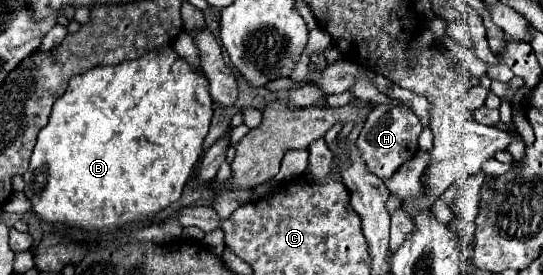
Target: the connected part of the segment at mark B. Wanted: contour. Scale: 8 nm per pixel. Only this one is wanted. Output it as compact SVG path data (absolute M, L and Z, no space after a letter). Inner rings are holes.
M167 47L161 51L149 51L139 59L125 61L125 63L119 63L115 67L91 67L87 73L71 77L67 91L55 101L49 123L39 131L39 139L37 139L37 145L33 149L33 155L31 155L29 171L23 175L23 179L25 179L25 191L23 193L33 203L33 211L43 221L49 221L56 227L65 228L67 226L67 229L83 231L84 234L89 234L97 229L113 229L113 227L119 227L119 225L131 223L131 221L149 219L157 211L165 209L167 205L171 205L173 201L177 201L181 197L185 181L189 179L193 165L197 163L197 159L201 155L203 139L209 131L211 117L213 117L213 99L209 95L207 77L195 65L191 65L187 59L179 57L173 47Z

